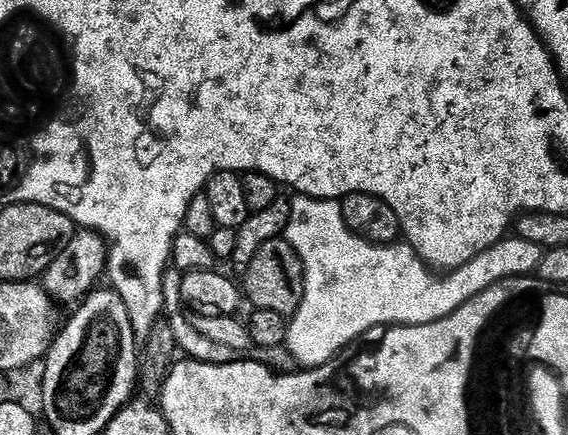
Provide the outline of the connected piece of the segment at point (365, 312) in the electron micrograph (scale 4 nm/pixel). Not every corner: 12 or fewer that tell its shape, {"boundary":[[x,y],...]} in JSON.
{"boundary":[[502,239],[445,274],[404,242],[305,277],[291,343],[333,363],[372,327],[427,325],[543,248]]}

